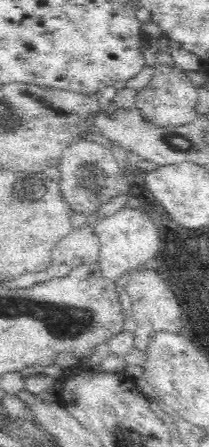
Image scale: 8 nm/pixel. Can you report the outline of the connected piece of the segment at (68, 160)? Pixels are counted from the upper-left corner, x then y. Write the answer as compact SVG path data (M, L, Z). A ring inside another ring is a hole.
M79 138L66 145L60 157L60 172L62 175L59 183L64 199L72 209L84 213L98 211L115 196L128 192L129 181L125 180L125 175L115 161L113 150L90 140Z

